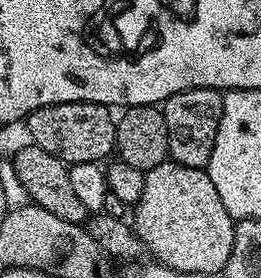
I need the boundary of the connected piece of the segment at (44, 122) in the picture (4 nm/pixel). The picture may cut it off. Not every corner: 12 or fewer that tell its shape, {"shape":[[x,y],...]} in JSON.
{"shape":[[102,103],[41,106],[25,120],[30,142],[68,166],[116,150]]}

